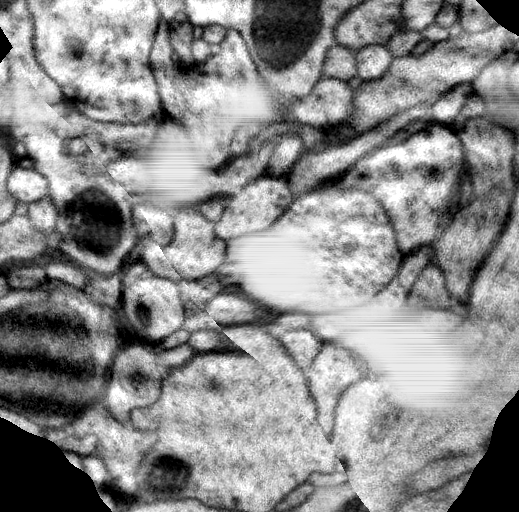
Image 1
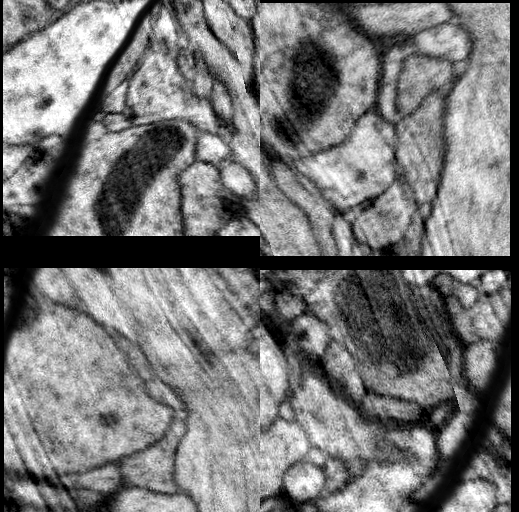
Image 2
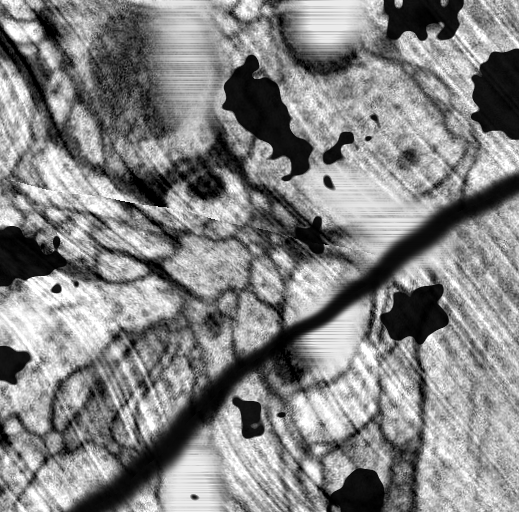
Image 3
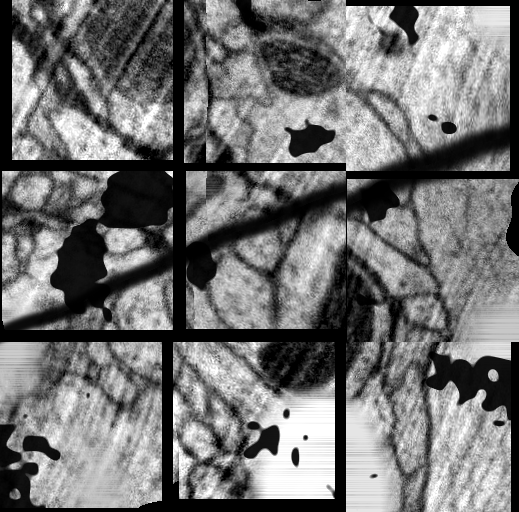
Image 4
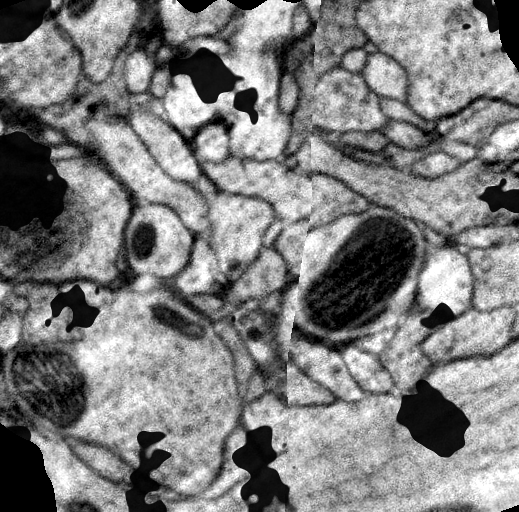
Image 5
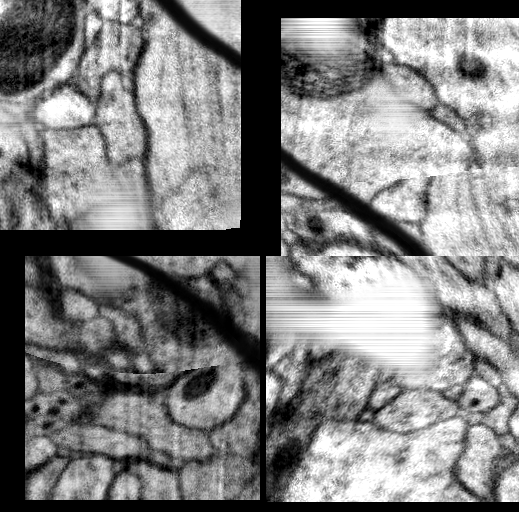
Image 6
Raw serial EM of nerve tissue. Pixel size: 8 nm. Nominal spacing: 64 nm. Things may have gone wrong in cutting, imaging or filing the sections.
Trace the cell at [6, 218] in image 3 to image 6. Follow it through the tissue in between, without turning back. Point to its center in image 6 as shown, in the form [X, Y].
[32, 453]

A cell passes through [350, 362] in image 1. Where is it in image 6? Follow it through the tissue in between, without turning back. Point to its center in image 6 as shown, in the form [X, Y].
[401, 202]

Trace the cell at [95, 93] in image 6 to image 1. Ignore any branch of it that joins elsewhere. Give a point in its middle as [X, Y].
[428, 287]

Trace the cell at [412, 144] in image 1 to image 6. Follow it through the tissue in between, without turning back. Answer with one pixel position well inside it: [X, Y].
[66, 108]

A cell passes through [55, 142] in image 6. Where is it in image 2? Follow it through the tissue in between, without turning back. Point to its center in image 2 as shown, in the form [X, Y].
[384, 223]

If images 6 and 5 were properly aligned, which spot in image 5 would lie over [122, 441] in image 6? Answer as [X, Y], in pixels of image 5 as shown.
[167, 152]

